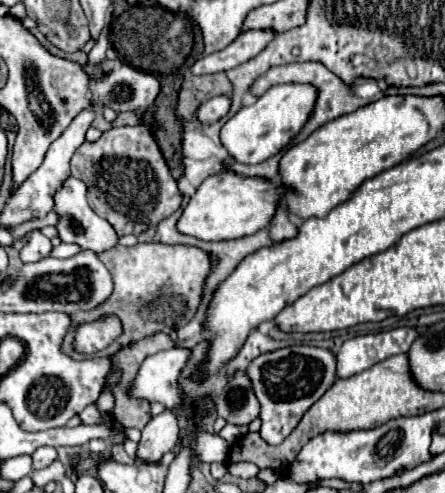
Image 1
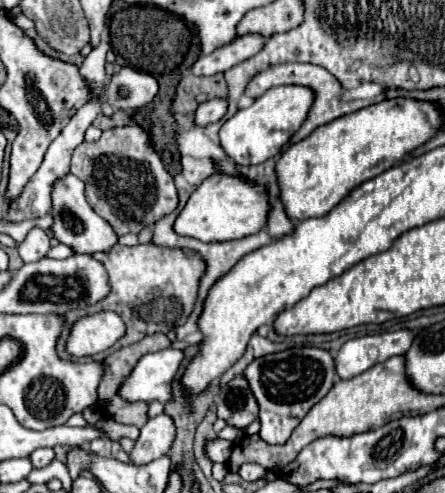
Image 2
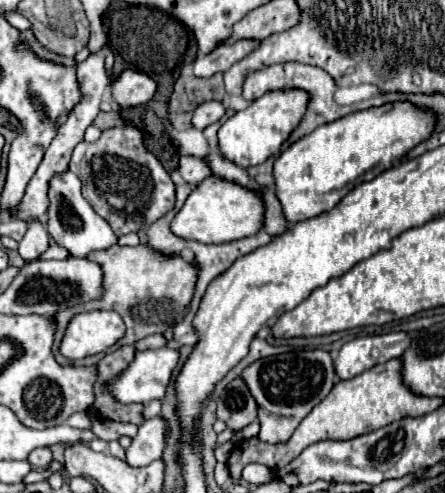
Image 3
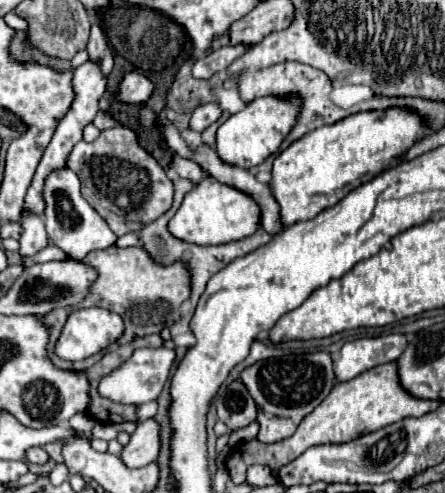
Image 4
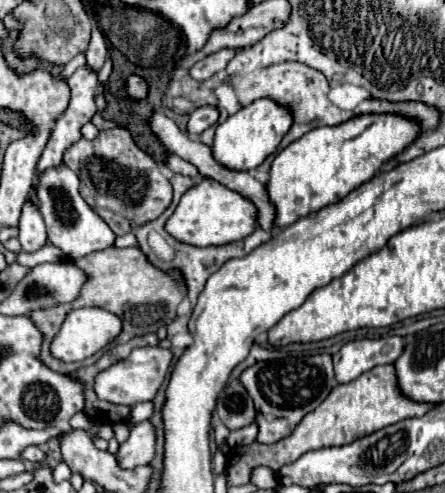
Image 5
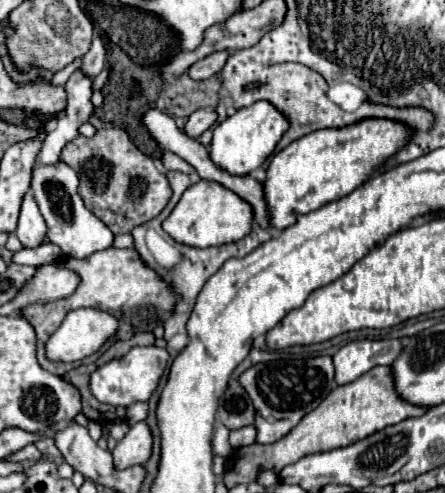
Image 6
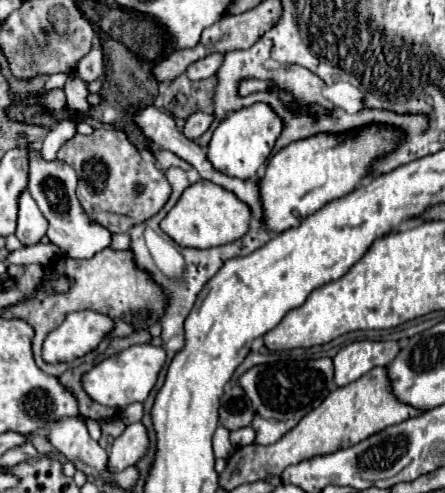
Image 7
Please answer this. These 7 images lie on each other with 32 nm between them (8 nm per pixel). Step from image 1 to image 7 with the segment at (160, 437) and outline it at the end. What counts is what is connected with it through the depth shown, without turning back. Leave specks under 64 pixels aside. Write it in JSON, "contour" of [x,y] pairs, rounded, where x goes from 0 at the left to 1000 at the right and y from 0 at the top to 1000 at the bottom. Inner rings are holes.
{"contour":[[[319,856],[288,860],[279,880],[261,888],[247,909],[247,953],[270,957],[288,945],[310,941],[310,933],[328,925],[333,905],[337,905],[337,888],[328,864]]]}

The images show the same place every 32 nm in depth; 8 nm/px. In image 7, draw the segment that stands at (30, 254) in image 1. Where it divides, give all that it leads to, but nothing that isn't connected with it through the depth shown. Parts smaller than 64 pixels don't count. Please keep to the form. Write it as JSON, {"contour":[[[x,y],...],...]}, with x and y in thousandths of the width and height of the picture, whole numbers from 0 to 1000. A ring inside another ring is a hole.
{"contour":[[[58,385],[45,398],[45,426],[40,426],[40,462],[36,462],[36,483],[54,495],[54,499],[76,499],[94,487],[94,479],[103,479],[103,462],[108,450],[94,438],[94,430],[85,426],[81,410],[72,406],[67,389]]]}

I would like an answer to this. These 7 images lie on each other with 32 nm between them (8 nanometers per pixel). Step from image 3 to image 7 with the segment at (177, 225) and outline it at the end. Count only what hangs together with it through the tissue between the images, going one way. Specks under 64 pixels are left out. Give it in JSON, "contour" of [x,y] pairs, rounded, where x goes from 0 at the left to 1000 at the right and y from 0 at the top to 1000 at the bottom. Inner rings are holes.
{"contour":[[[449,365],[413,385],[400,414],[360,450],[360,462],[404,499],[476,503],[539,487],[539,479],[548,479],[548,471],[562,462],[562,438],[562,422],[553,414],[539,414],[521,389],[494,381],[490,373],[476,373],[472,365]]]}

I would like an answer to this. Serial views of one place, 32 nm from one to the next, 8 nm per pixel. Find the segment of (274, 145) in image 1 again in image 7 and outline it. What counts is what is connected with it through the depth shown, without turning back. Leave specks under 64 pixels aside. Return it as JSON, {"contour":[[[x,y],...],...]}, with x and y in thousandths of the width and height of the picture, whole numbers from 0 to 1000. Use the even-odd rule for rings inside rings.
{"contour":[[[575,207],[557,219],[544,219],[526,231],[517,231],[508,243],[494,247],[494,256],[481,264],[481,276],[467,292],[463,316],[485,345],[494,345],[512,357],[530,357],[544,365],[566,361],[571,349],[607,316],[634,264],[638,264],[638,247],[629,243],[629,235],[620,235],[620,227],[602,211]]]}

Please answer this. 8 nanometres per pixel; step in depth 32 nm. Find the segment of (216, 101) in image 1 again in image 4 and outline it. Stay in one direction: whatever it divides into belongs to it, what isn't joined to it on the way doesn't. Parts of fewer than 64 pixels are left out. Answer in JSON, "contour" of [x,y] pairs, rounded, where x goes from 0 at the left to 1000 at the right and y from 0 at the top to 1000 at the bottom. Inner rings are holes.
{"contour":[[[485,207],[454,211],[454,215],[445,215],[445,219],[431,227],[427,260],[440,264],[440,268],[454,268],[454,264],[467,260],[472,252],[481,252],[494,235],[499,235],[499,219],[494,219],[494,211],[485,211]]]}

